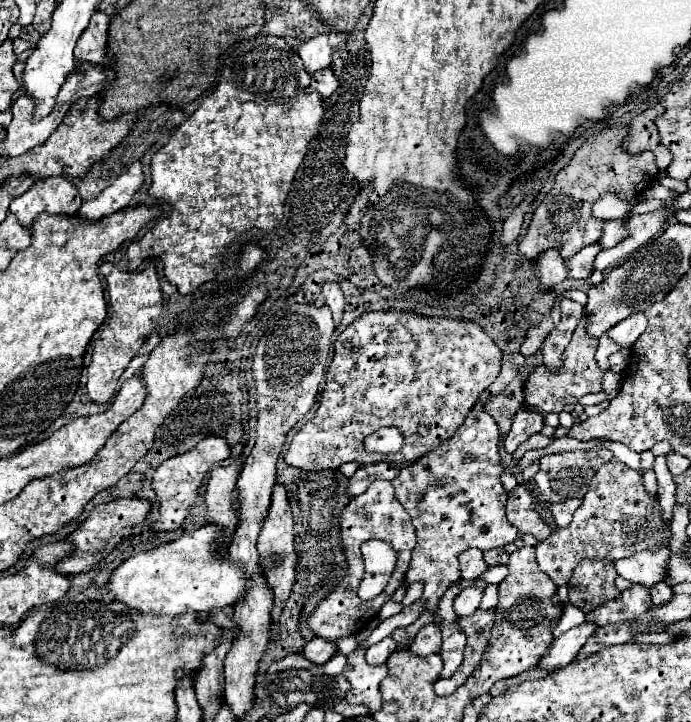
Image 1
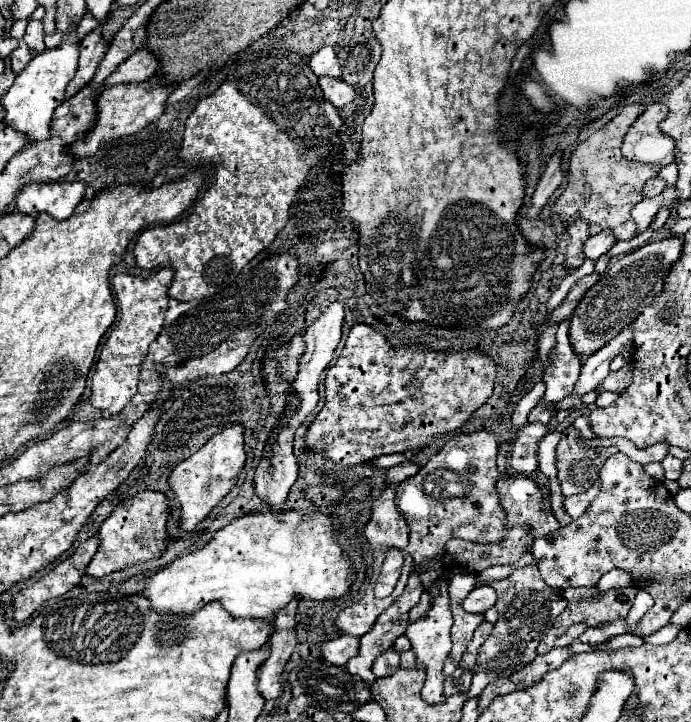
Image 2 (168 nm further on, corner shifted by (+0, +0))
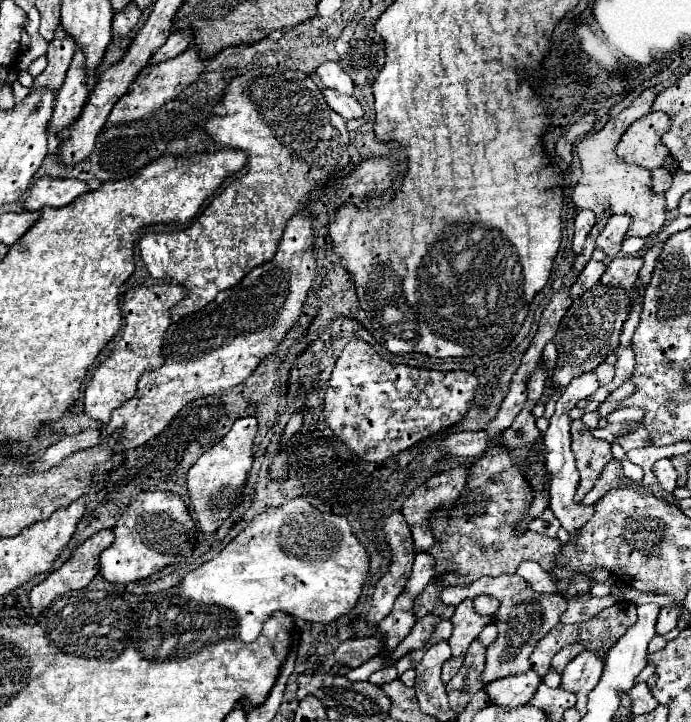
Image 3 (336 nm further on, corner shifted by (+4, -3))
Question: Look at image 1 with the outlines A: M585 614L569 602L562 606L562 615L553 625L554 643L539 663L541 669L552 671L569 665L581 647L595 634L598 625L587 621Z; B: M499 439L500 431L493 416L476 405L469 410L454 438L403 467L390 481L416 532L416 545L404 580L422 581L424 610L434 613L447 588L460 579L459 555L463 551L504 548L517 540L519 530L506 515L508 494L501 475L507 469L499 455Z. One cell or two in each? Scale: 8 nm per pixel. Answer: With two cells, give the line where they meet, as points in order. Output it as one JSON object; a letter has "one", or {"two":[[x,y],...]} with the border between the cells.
{"A":{"two":[[585,619],[583,622],[572,626],[554,638]]},"B":"one"}

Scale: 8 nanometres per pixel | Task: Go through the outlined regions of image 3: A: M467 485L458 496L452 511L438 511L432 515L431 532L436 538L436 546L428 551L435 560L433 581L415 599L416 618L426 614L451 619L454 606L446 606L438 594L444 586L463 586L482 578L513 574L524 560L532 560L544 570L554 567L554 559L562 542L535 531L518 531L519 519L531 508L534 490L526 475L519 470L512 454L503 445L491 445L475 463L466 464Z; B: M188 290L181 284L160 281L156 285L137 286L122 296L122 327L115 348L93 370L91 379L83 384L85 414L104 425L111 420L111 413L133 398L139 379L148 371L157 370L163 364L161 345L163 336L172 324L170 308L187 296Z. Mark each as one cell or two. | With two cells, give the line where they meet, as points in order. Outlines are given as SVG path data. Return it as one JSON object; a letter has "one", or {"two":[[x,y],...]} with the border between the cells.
{"A":"one","B":"one"}

